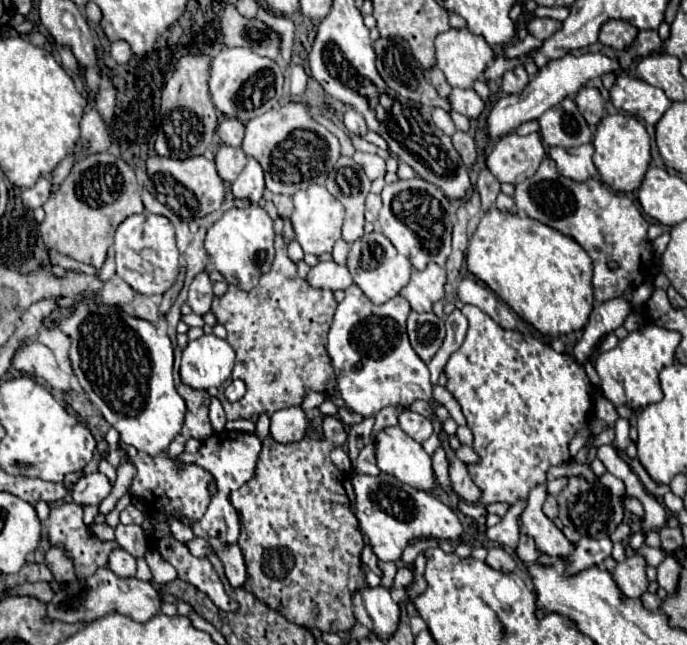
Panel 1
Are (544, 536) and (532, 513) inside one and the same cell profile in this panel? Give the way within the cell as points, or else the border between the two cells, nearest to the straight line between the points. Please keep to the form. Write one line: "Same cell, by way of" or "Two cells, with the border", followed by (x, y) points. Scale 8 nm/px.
Same cell, by way of (544, 526)

